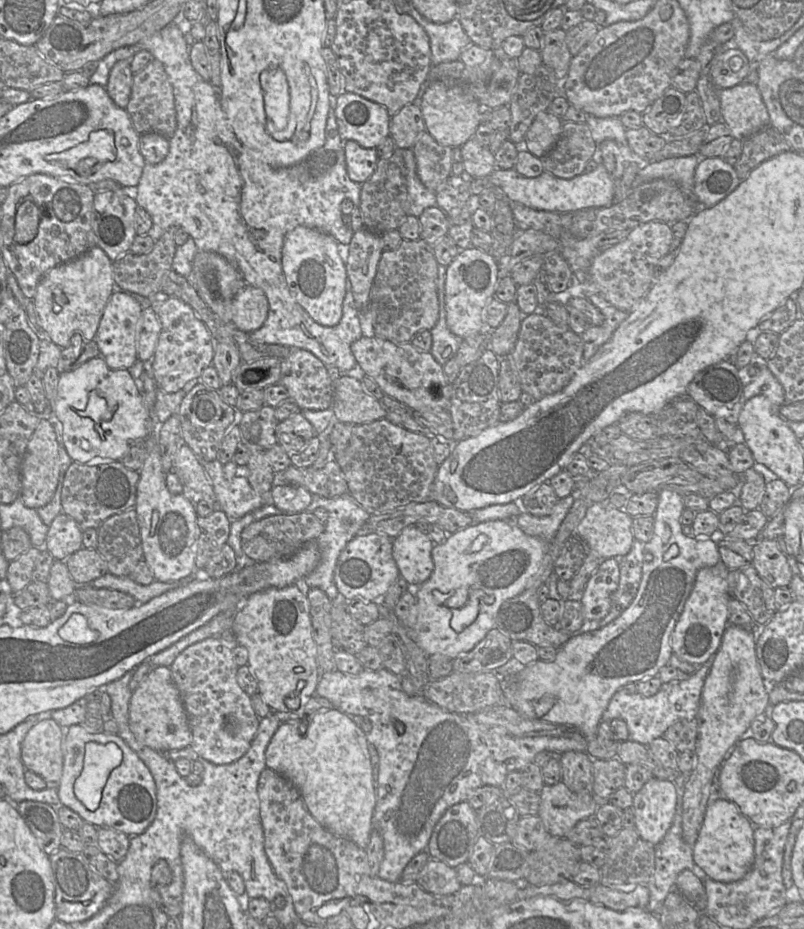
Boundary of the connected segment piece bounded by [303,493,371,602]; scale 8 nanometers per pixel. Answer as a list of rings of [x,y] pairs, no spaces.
[[[345,493],[336,498],[312,495],[312,501],[305,511],[313,513],[317,508],[324,508],[328,512],[328,519],[325,522],[324,532],[315,540],[320,551],[319,564],[310,574],[303,578],[303,582],[309,588],[321,589],[332,602],[339,594],[334,581],[337,559],[349,541],[364,531],[364,526],[371,515],[356,502],[350,493]]]

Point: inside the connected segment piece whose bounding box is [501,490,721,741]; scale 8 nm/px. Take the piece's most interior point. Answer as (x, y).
(575, 688)

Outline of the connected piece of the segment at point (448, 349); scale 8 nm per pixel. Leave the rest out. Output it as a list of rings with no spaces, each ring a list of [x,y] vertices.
[[[438,266],[437,296],[439,302],[439,316],[436,325],[430,330],[432,336],[430,353],[441,366],[456,355],[463,340],[449,330],[446,322],[444,299],[446,270],[447,267]]]

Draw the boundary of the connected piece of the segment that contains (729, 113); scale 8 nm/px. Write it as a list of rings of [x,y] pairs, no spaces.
[[[742,82],[731,88],[719,89],[718,95],[721,106],[721,121],[727,125],[734,139],[743,140],[769,126],[770,117],[755,84]]]

